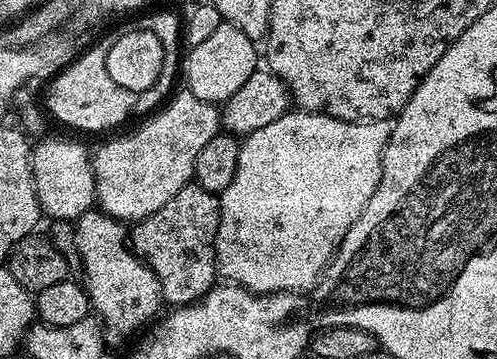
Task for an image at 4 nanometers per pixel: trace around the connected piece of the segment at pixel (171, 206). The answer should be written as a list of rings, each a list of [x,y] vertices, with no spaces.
[[[194,183],[181,187],[161,211],[153,211],[129,229],[129,244],[135,254],[157,275],[159,295],[168,306],[199,301],[217,281],[215,236],[219,226],[219,198]]]

